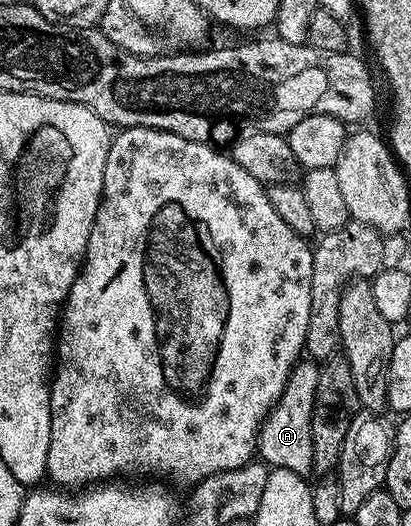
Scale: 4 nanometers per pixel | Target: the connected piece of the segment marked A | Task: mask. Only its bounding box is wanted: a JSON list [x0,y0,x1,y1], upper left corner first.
[256,360,319,476]

